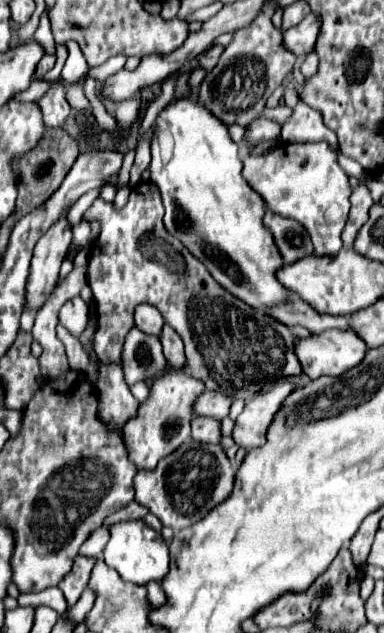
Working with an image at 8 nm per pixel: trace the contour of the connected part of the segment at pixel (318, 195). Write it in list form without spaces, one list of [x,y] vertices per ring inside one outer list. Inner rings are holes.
[[[328,142],[280,144],[264,156],[244,158],[242,176],[276,214],[300,222],[314,244],[314,254],[336,254],[342,248],[342,228],[350,210],[348,174],[338,164],[338,150]]]

